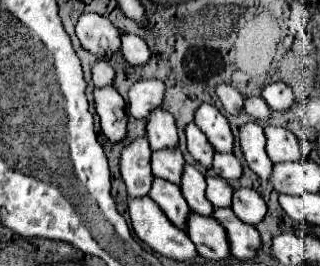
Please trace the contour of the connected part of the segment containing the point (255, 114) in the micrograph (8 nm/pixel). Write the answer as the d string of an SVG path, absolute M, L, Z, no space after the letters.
M256 96L244 98L244 112L248 116L252 116L254 120L268 120L268 116L270 116L270 108L266 106L266 102Z

